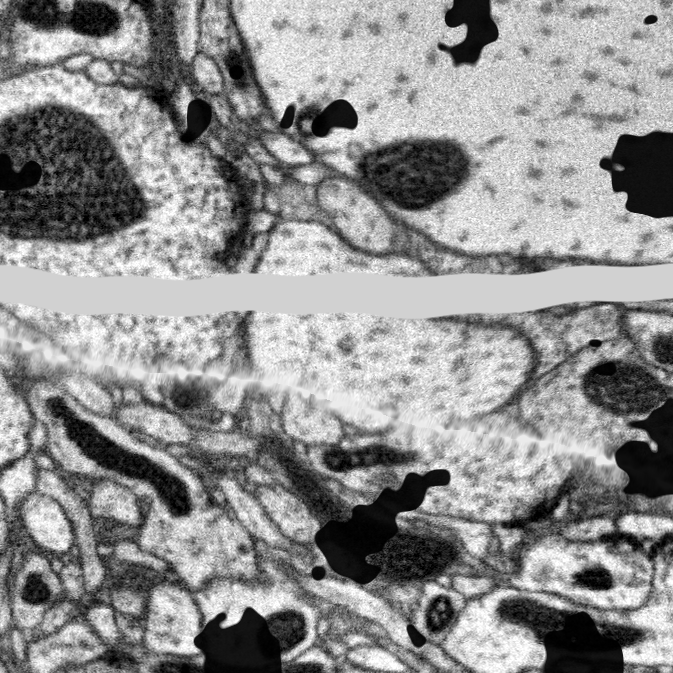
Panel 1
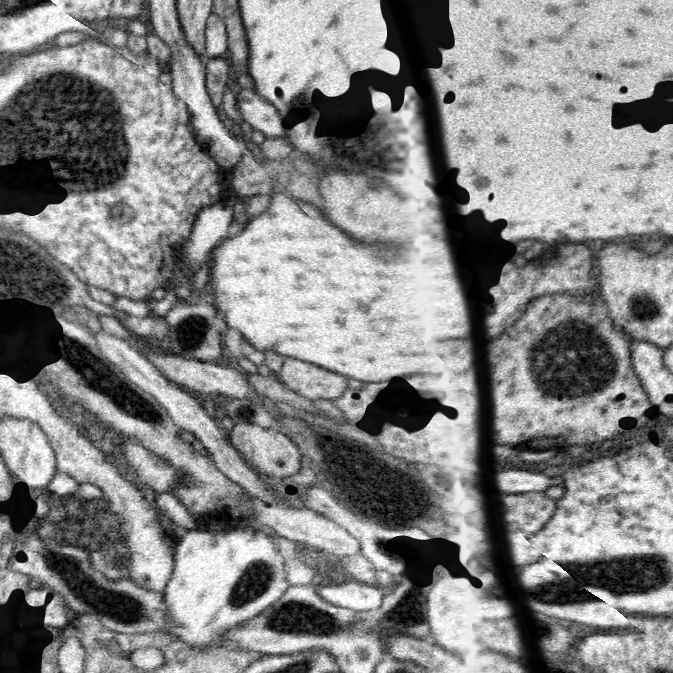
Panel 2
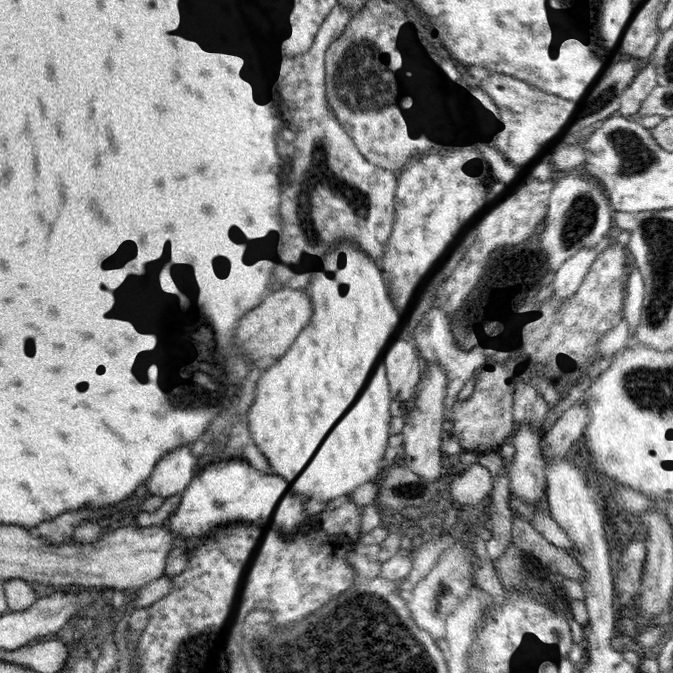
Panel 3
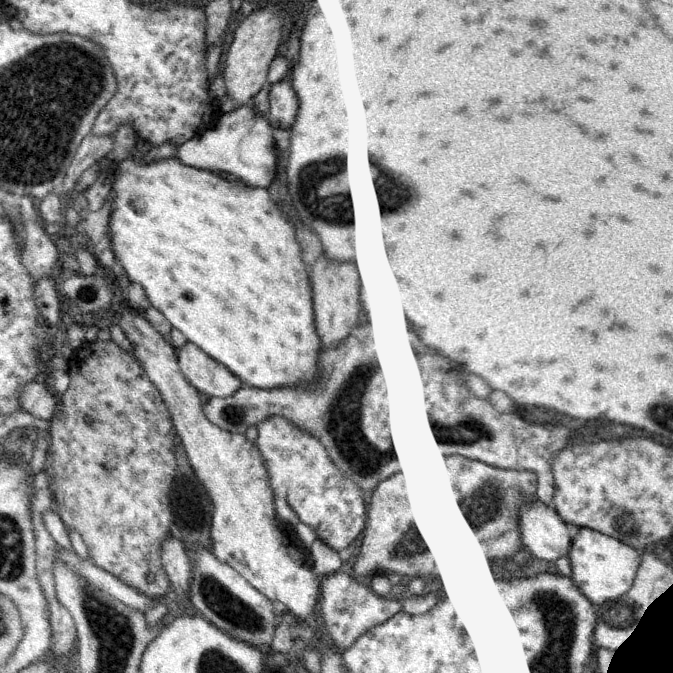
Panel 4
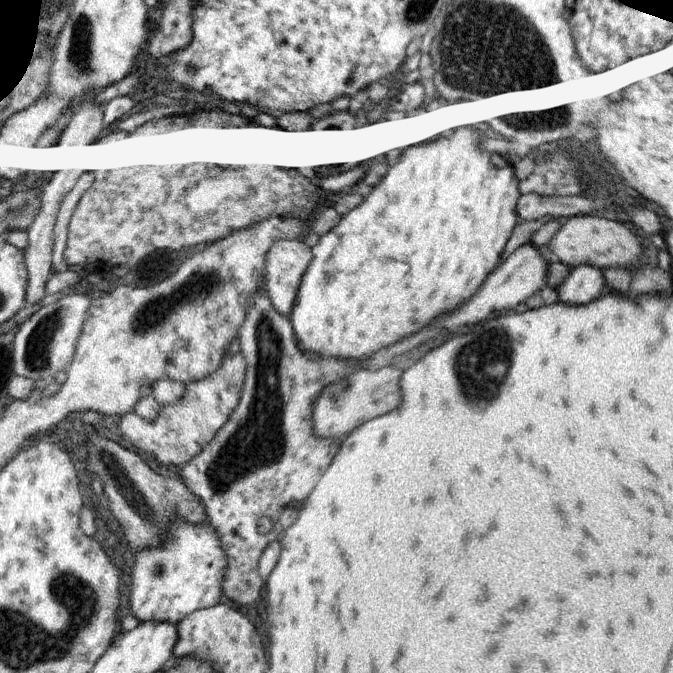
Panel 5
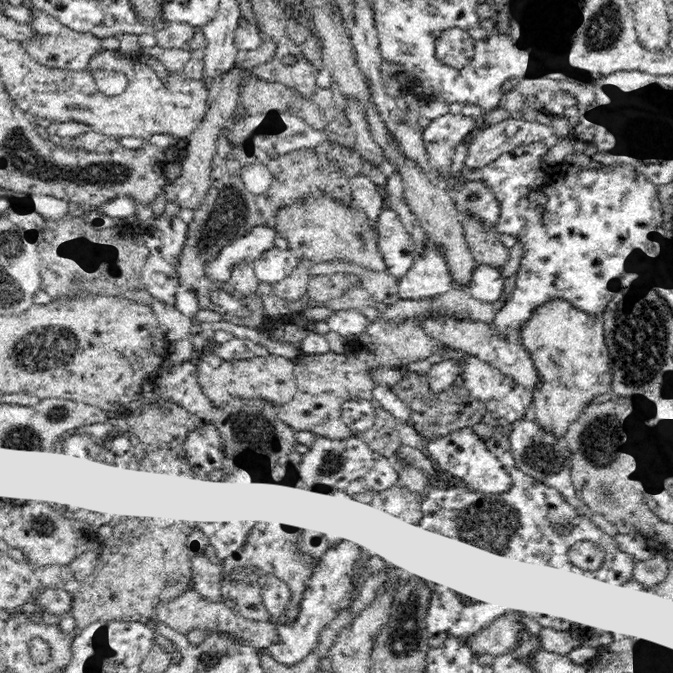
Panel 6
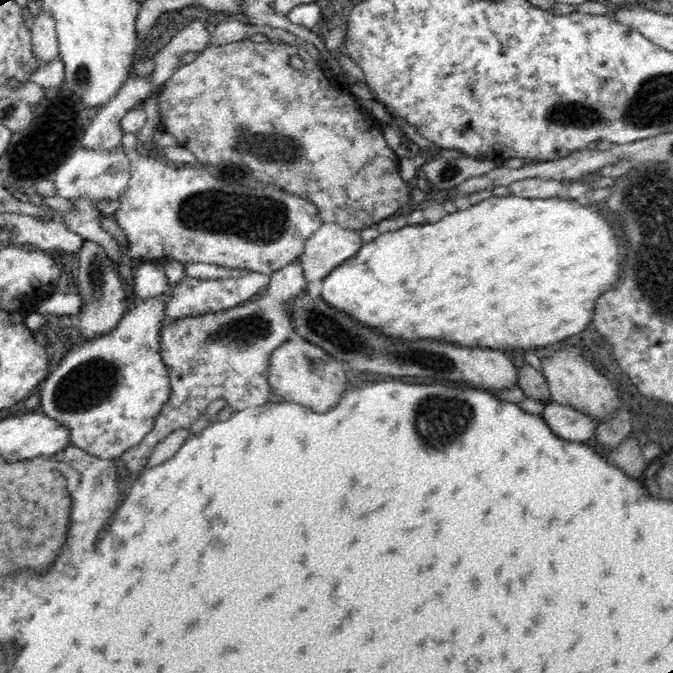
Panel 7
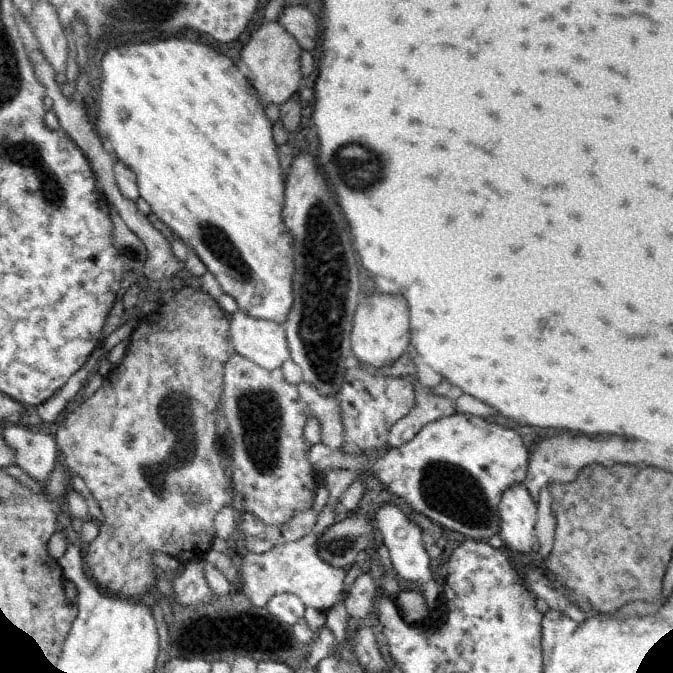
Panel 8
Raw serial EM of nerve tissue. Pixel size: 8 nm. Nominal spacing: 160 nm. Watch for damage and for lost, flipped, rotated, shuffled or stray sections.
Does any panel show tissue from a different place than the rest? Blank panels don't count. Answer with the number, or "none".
6

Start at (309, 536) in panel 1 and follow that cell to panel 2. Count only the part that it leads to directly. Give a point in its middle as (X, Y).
(272, 454)

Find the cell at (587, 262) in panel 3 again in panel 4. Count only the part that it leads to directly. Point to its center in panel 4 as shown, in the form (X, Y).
(177, 563)

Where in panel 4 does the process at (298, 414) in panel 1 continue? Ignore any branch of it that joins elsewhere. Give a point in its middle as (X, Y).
(199, 369)

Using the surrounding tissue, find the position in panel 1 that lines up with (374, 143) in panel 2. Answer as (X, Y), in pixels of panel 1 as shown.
(373, 174)

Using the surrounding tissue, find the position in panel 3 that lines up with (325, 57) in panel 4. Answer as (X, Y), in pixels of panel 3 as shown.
(113, 484)

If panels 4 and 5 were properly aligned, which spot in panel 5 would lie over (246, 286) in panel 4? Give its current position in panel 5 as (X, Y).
(380, 306)

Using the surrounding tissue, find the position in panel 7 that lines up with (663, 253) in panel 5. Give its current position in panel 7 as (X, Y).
(637, 464)

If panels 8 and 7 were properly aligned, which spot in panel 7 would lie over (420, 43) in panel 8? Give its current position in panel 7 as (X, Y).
(538, 511)

